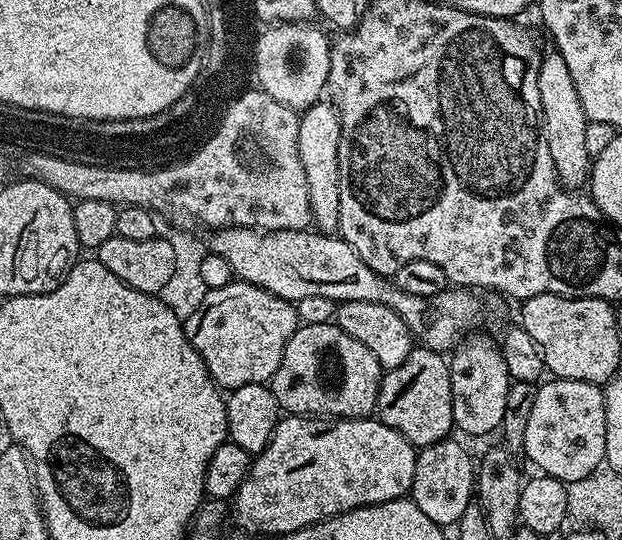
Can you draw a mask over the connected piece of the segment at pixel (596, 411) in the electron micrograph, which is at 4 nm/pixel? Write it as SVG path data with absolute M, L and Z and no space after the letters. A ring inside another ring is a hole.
M551 378L551 383L546 383L543 387L539 386L534 393L532 401L532 411L528 413L527 424L524 425L524 441L522 442L522 451L532 462L538 466L537 470L544 475L550 475L554 479L559 479L564 484L570 484L574 481L580 481L582 478L588 478L595 474L594 470L599 466L603 466L606 458L606 396L603 388L596 383L585 383L578 380L566 380L559 378Z

